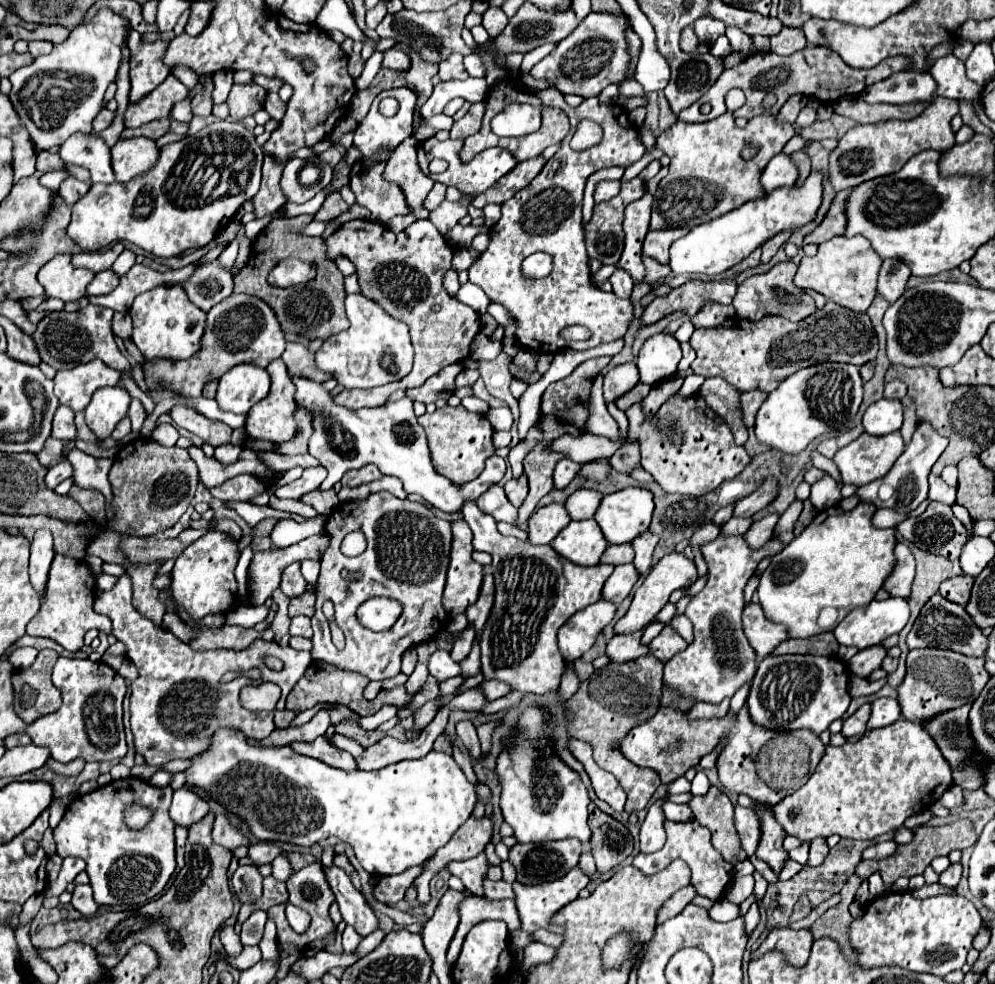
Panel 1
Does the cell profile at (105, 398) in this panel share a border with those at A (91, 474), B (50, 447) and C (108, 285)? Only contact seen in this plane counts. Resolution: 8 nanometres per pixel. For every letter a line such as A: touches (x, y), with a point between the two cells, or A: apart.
A: apart
B: apart
C: apart

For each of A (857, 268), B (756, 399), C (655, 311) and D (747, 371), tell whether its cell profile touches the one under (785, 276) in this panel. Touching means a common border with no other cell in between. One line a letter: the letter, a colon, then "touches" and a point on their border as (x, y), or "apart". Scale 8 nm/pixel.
A: touches (794, 281)
B: apart
C: touches (734, 295)
D: touches (775, 315)

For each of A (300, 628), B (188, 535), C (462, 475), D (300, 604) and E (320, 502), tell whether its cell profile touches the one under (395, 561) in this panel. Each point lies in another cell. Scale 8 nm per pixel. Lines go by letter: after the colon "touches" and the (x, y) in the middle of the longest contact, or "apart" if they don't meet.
A: touches (311, 628)
B: apart
C: apart
D: touches (315, 603)
E: touches (333, 508)

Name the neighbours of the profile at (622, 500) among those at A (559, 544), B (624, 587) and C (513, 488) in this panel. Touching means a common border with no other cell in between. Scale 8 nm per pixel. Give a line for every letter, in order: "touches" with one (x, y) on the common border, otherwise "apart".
A: touches (601, 530)
B: apart
C: apart

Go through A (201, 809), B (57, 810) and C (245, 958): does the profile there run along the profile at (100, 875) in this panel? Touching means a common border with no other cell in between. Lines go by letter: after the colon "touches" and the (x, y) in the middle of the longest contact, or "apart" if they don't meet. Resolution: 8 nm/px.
A: touches (169, 808)
B: touches (60, 819)
C: apart

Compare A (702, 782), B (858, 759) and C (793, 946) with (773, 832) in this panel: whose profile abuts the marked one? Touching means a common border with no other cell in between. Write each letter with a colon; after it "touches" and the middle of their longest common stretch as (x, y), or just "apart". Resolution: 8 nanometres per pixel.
A: apart
B: touches (778, 821)
C: apart

